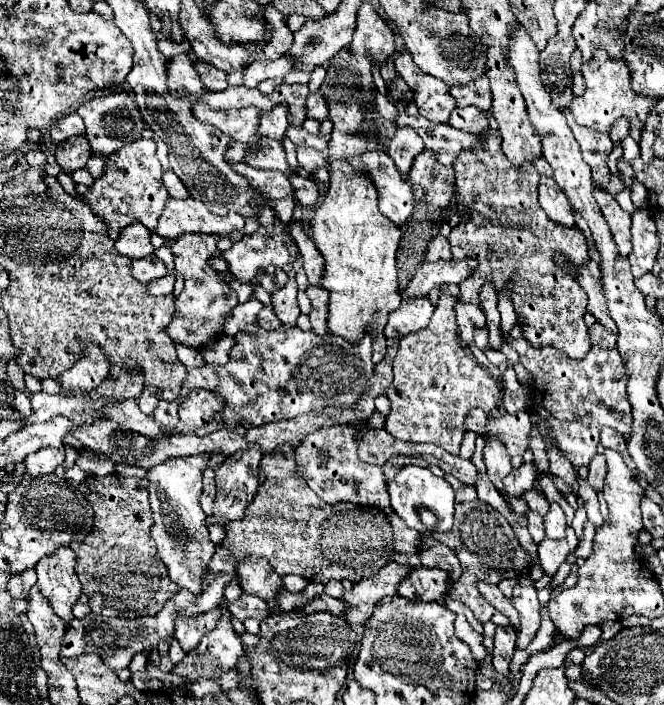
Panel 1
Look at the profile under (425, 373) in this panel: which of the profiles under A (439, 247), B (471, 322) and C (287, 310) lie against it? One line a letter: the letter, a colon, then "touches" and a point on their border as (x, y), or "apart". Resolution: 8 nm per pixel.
A: apart
B: touches (458, 326)
C: apart

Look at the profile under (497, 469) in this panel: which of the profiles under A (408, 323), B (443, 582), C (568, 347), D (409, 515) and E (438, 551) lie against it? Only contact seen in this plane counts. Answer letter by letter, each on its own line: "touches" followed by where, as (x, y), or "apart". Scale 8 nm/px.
A: apart
B: apart
C: apart
D: apart
E: apart

